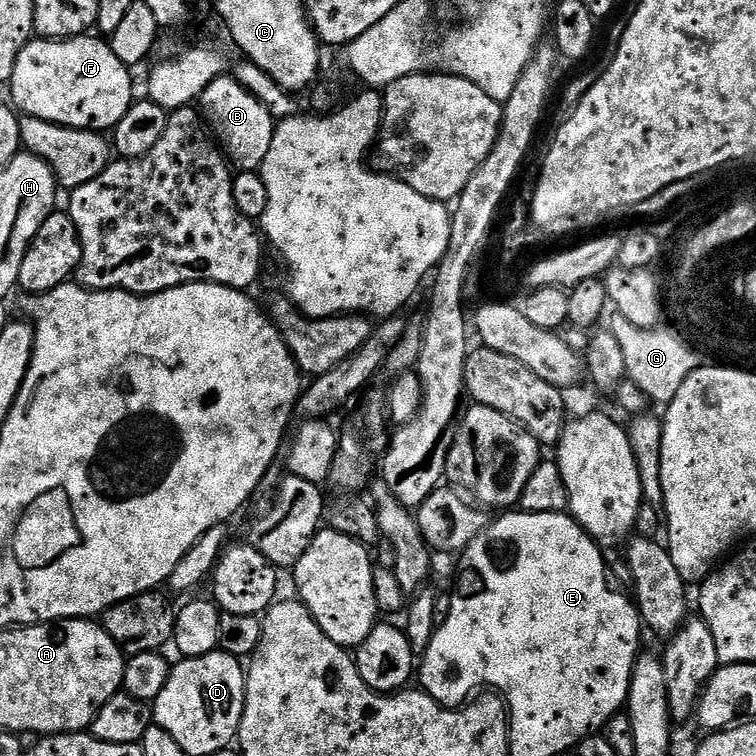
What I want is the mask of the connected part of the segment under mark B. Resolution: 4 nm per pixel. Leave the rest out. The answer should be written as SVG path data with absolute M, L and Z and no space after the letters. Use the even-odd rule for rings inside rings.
M223 74L213 80L198 99L203 123L220 144L225 157L237 170L255 173L259 171L270 152L276 120L269 110L247 87L234 76Z

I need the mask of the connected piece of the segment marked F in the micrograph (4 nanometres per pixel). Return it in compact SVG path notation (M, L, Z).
M85 34L75 36L73 40L33 38L18 54L10 81L11 103L25 116L42 118L67 128L88 128L92 132L104 134L115 129L116 124L122 122L122 118L132 109L132 76L128 72L131 72L129 65L121 62L118 54L114 54L111 43L99 35Z

